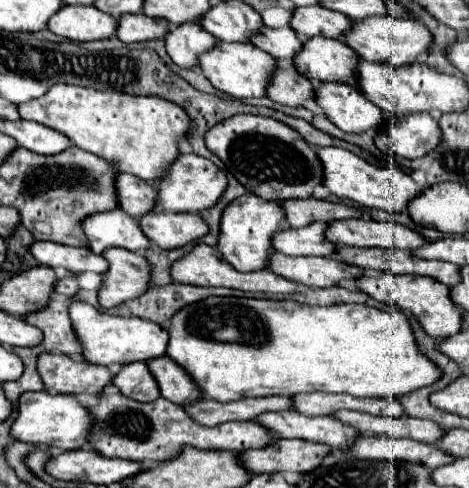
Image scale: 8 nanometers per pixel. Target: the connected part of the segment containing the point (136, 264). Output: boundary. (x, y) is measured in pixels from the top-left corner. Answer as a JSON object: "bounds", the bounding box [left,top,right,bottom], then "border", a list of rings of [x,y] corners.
{"bounds":[98,247,150,307],"border":[[[112,247],[104,251],[102,257],[108,261],[108,273],[102,275],[102,283],[98,289],[100,307],[118,307],[148,289],[150,267],[142,253]]]}

